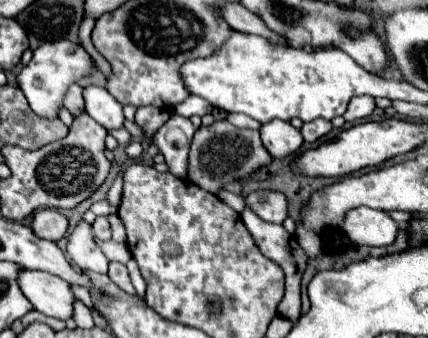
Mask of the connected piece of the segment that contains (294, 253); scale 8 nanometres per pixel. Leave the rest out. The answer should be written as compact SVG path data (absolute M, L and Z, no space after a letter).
M244 208L242 212L242 222L248 226L248 230L252 232L256 244L260 246L260 250L264 252L264 256L276 260L284 274L286 274L286 294L278 306L278 314L296 322L300 318L300 280L302 280L302 274L306 270L306 264L308 264L308 256L306 252L302 250L302 246L296 242L296 238L292 234L286 232L286 228L282 224L272 224L272 222L266 222L262 220L256 212L252 212L252 208Z

